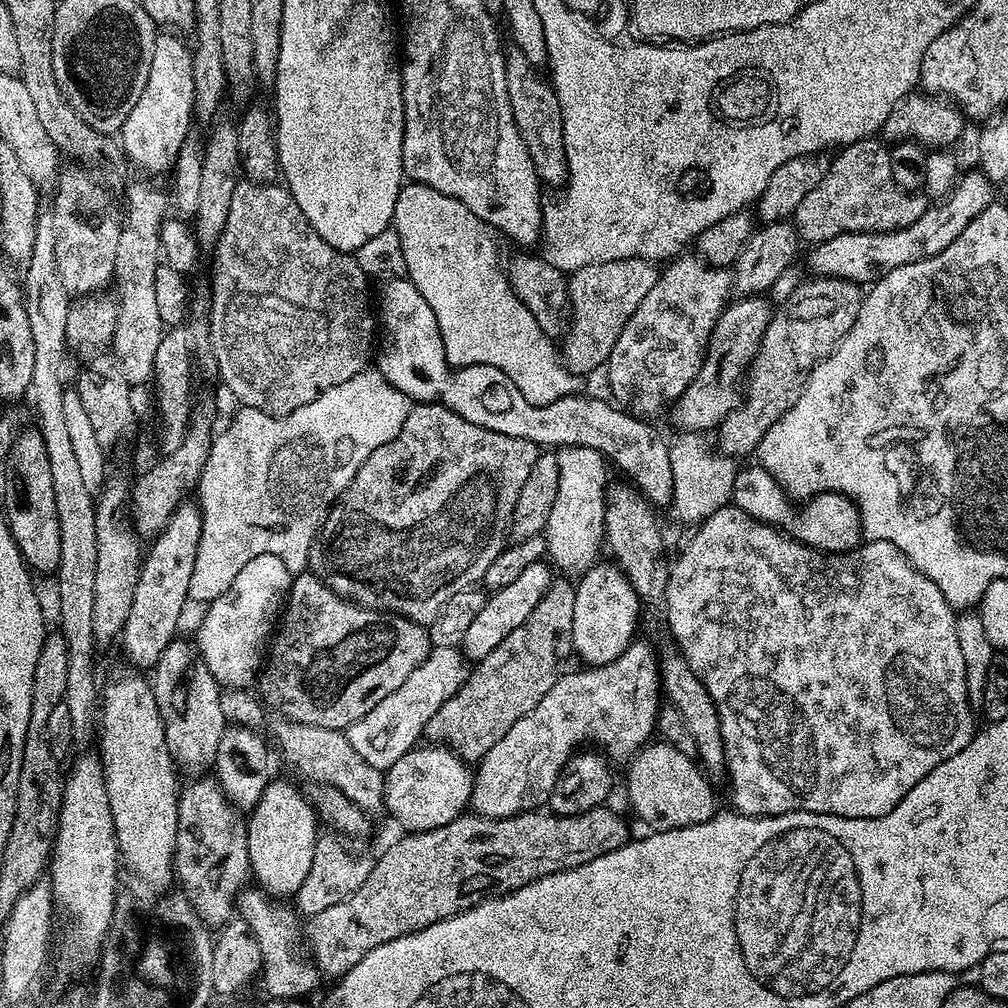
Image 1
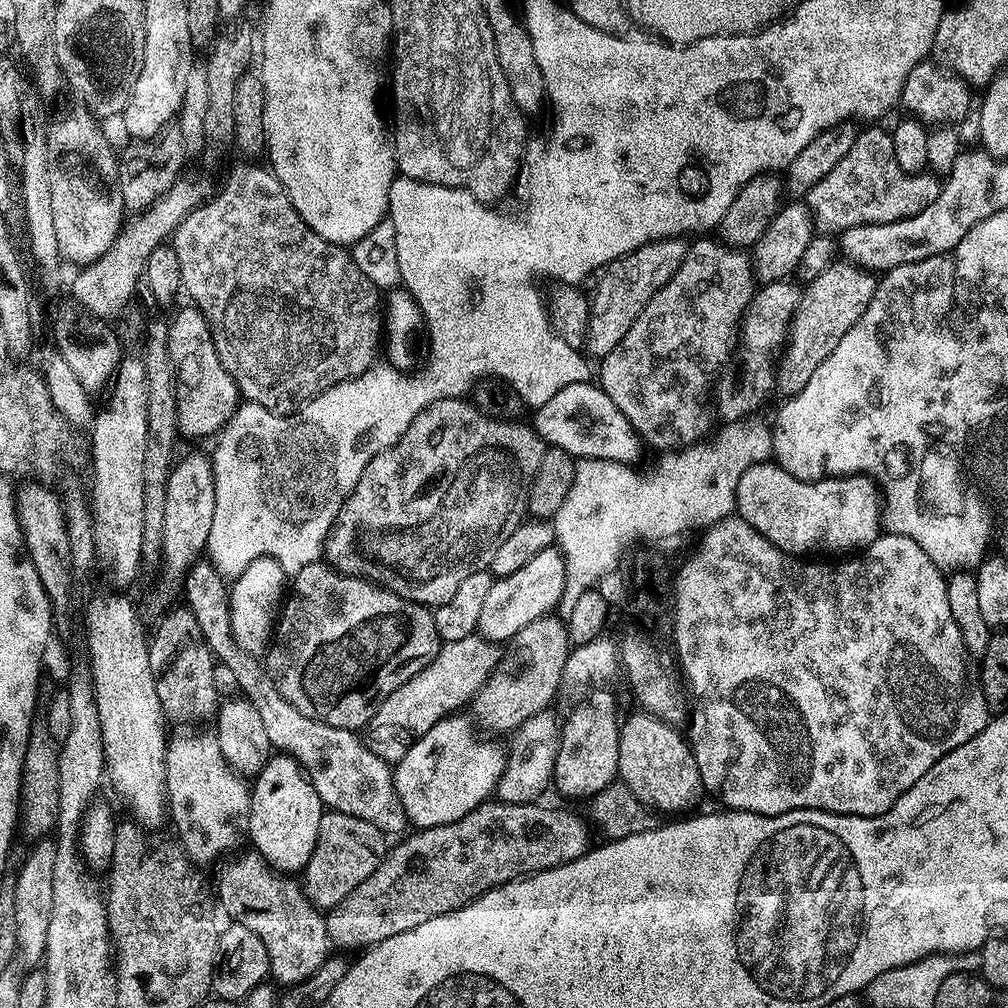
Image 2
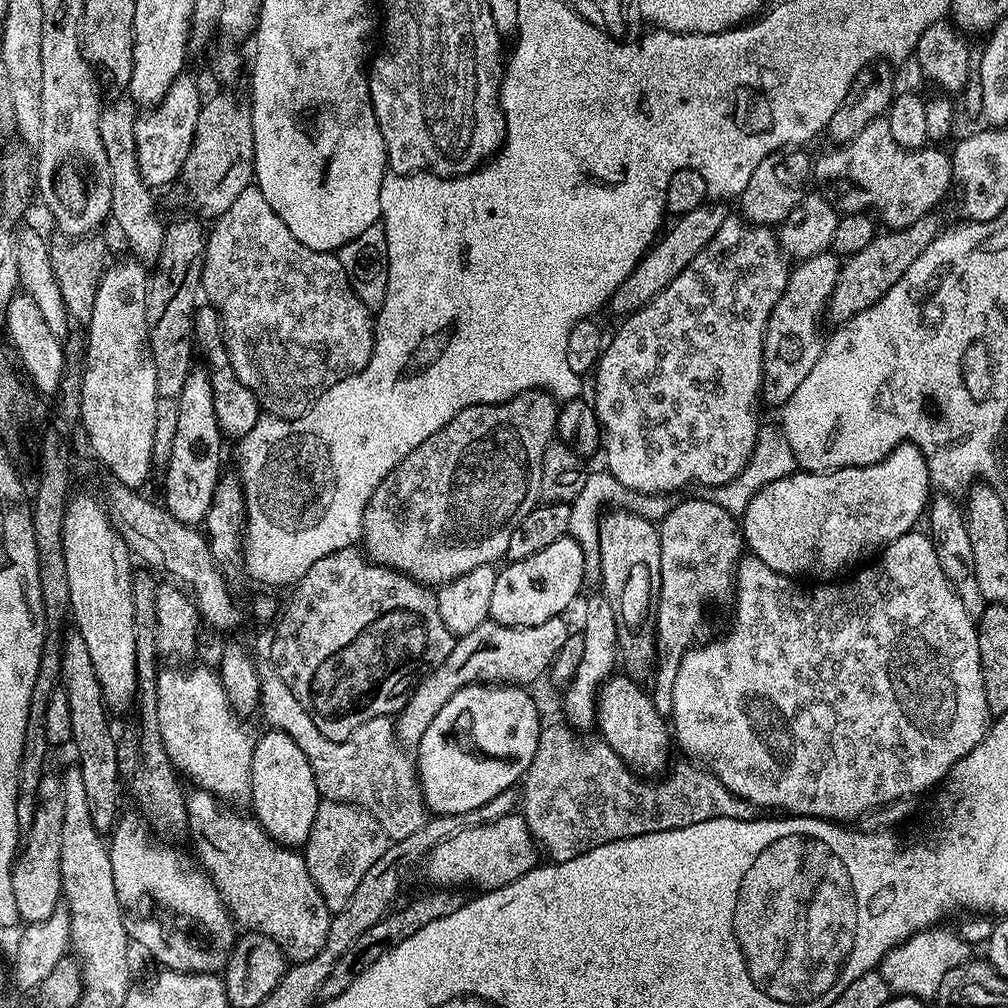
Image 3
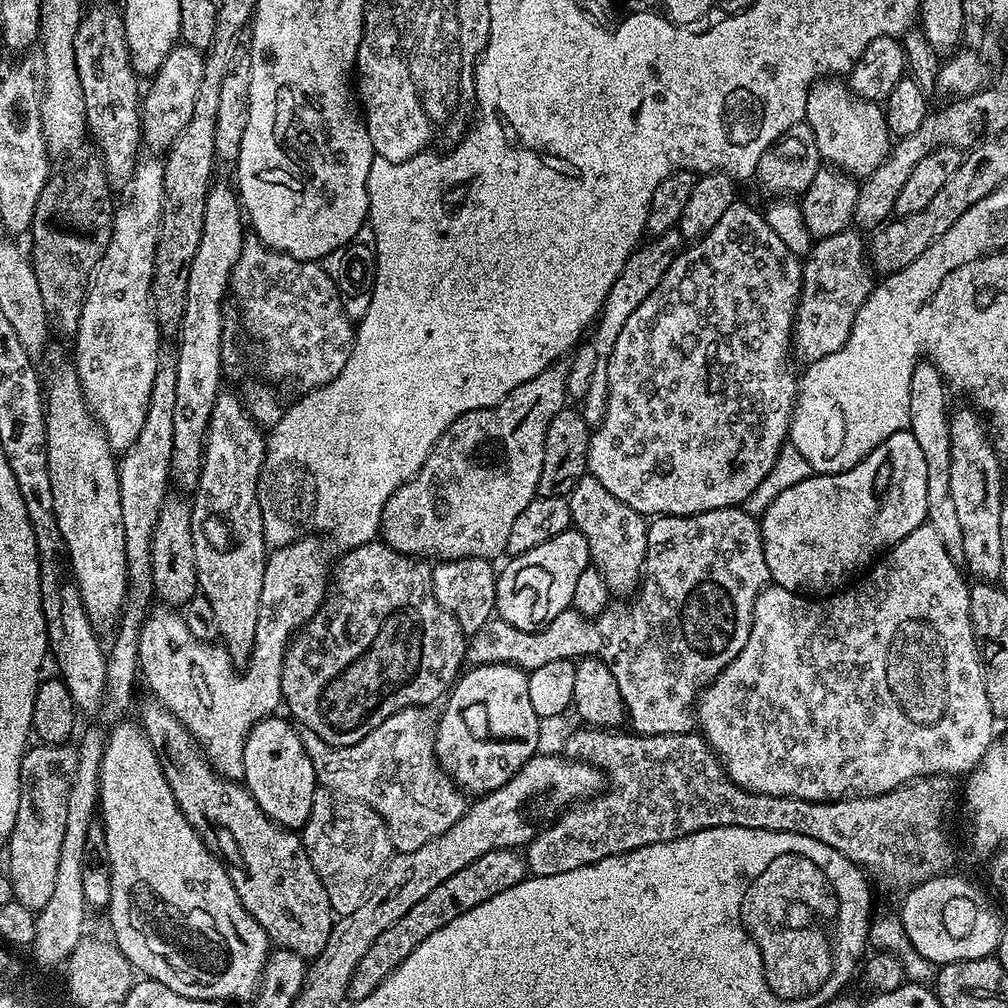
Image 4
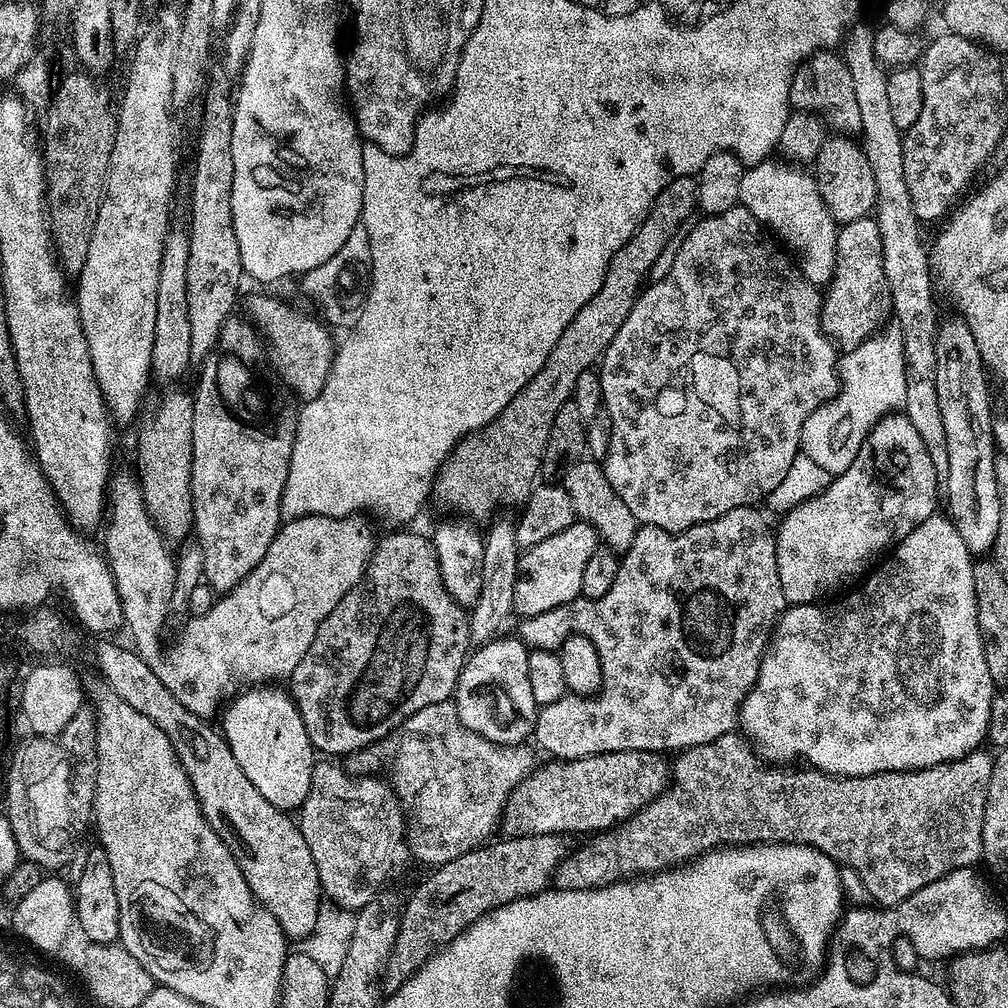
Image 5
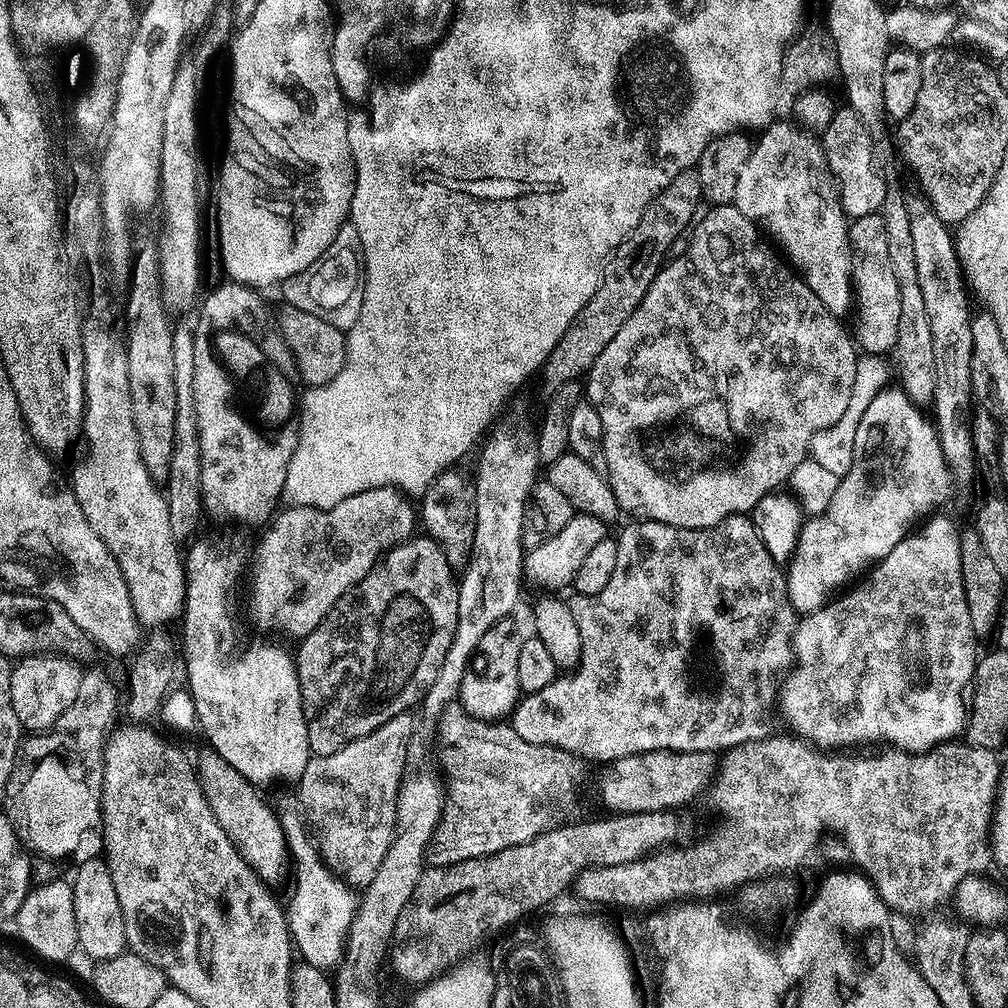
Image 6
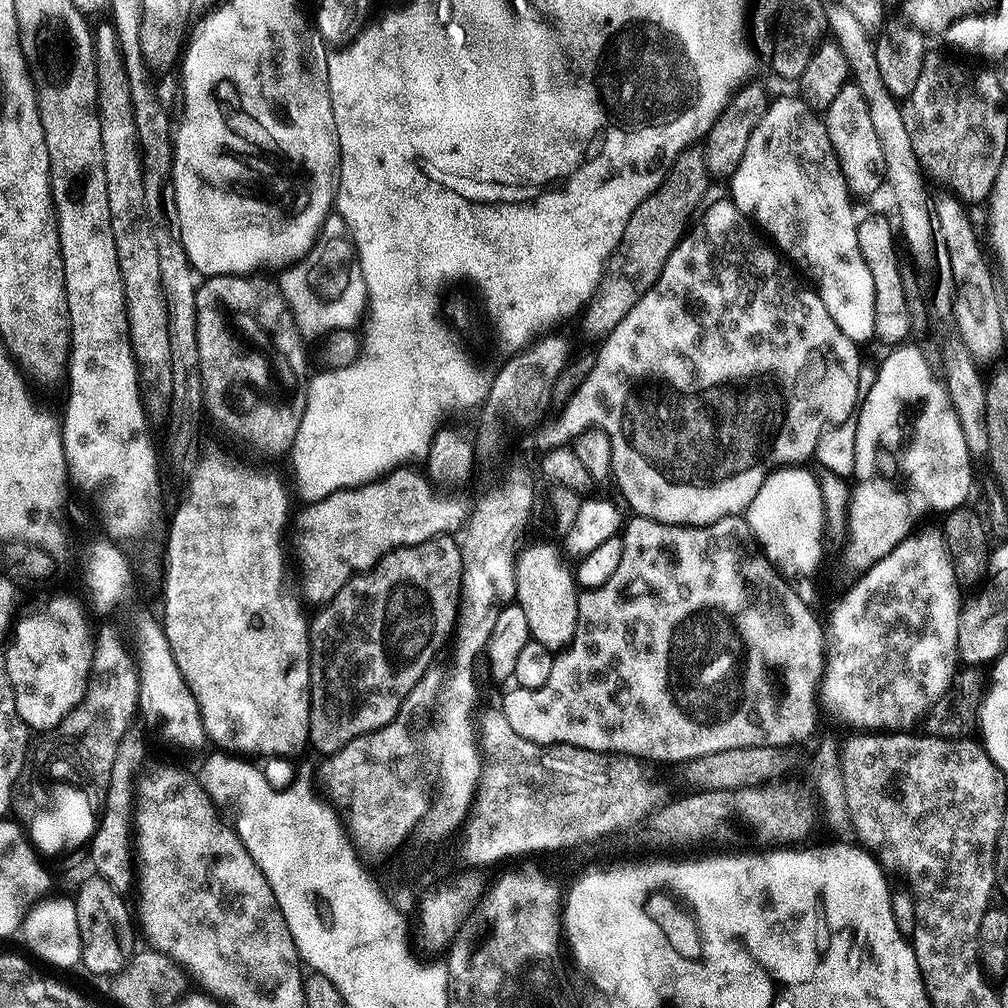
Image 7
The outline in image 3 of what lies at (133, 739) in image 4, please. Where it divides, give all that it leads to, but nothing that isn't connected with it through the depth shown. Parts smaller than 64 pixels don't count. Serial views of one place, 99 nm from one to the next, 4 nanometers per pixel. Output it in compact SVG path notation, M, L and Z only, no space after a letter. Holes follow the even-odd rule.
M136 814L121 815L110 833L108 853L110 866L114 870L114 890L124 912L128 939L133 945L141 944L165 969L174 972L223 973L238 939L238 928L232 914L228 911L224 897L214 886L211 875L195 863L192 865L182 849L171 848L163 842L165 841L157 838L152 828Z

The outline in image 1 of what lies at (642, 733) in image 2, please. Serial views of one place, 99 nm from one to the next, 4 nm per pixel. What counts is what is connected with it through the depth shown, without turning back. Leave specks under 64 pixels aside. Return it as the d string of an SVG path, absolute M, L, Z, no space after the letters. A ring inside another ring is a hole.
M649 742L632 757L628 768L628 800L636 811L640 820L649 824L649 829L657 832L669 832L675 828L694 826L712 819L718 811L716 796L712 793L713 781L702 771L701 765L695 759L681 751L675 746L665 742Z

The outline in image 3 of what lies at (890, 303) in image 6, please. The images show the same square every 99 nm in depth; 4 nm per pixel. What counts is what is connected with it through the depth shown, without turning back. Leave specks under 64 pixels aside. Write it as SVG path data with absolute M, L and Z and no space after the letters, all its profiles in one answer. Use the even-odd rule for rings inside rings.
M827 251L799 261L789 271L786 290L782 290L782 298L778 298L768 319L768 329L764 331L764 350L768 355L764 362L764 383L762 385L762 400L765 405L784 405L790 398L790 394L794 394L794 390L798 390L802 378L806 378L806 374L810 374L814 370L814 362L818 362L818 358L824 353L826 336L825 333L820 333L820 316L822 320L828 300L838 282L841 263L841 257Z

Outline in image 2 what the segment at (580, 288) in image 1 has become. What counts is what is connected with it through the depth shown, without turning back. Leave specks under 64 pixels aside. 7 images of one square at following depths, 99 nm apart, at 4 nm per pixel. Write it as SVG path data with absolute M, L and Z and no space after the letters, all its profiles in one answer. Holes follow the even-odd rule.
M683 236L662 238L634 250L603 269L599 277L600 285L597 286L596 293L590 296L591 316L586 345L589 357L603 358L610 354L610 350L614 350L614 346L618 346L618 342L622 342L622 338L626 338L626 330L634 326L638 314L642 314L654 294L658 294L658 290L662 290L662 286L674 278L678 266L682 266L686 258L688 246L689 241Z

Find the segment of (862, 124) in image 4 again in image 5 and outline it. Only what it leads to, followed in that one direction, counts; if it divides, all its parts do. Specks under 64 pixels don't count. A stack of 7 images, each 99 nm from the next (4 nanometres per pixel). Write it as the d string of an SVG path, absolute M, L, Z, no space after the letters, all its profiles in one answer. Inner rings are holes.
M839 51L815 52L813 56L804 59L796 67L796 73L792 76L788 102L793 109L819 114L833 133L859 133L860 115L854 95L854 78L850 78L850 70Z

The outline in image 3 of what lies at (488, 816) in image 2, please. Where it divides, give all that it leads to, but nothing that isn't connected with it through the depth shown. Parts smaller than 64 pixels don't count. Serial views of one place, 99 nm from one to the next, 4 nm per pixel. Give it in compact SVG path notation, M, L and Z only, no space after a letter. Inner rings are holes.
M509 814L489 820L486 824L468 824L452 833L444 840L439 840L436 845L428 851L427 856L422 861L424 876L429 880L429 885L435 886L440 890L460 890L465 886L463 884L477 884L477 889L491 890L501 888L526 874L530 869L537 867L538 845L532 838L532 832L528 828L523 815Z

